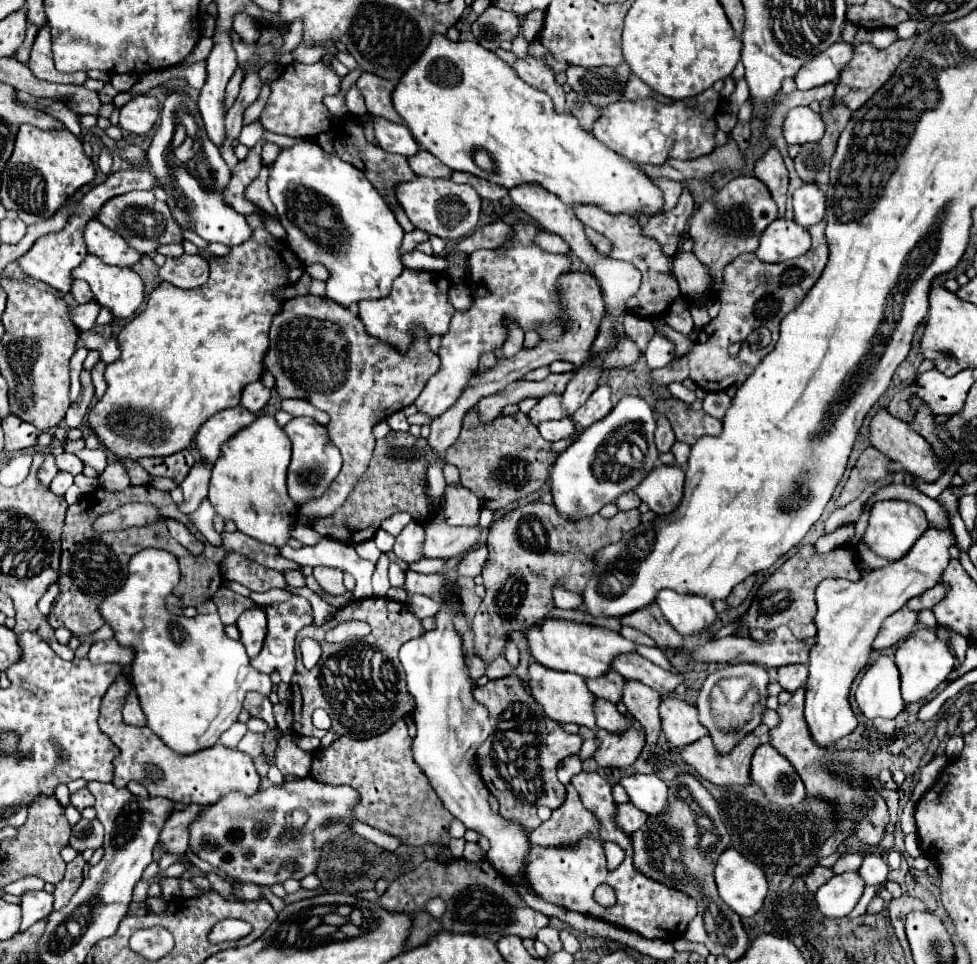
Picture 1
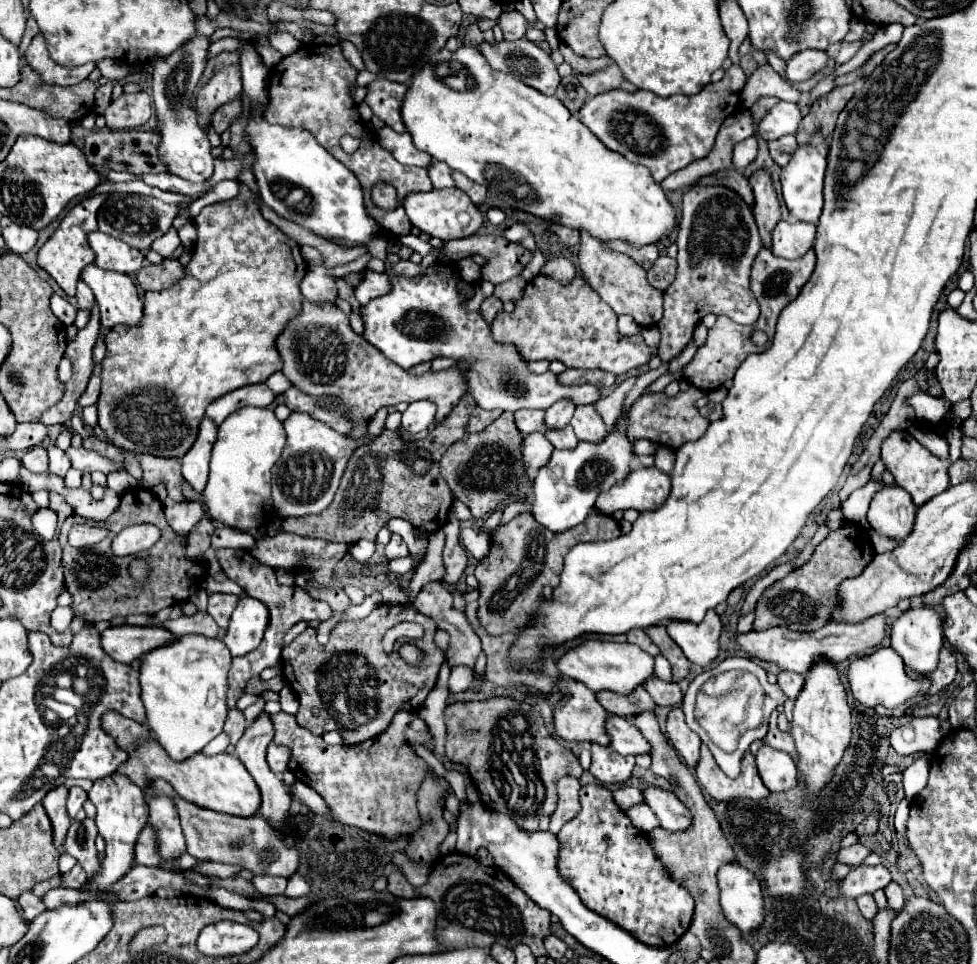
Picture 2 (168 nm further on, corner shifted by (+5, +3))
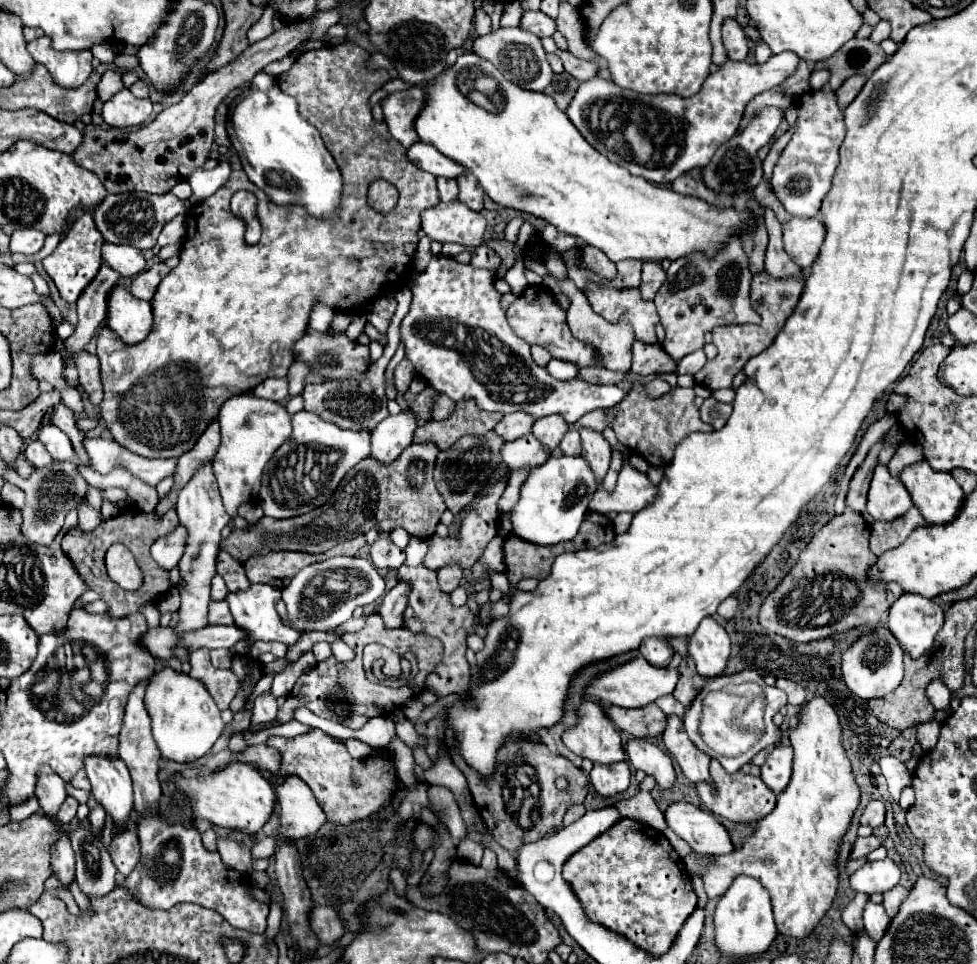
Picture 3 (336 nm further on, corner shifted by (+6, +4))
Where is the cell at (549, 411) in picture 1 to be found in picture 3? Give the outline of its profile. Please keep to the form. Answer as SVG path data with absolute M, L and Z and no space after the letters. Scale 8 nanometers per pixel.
M510 413L502 417L502 421L494 427L494 431L504 441L516 441L528 435L532 431L532 425L534 425L534 417L530 417L528 413Z

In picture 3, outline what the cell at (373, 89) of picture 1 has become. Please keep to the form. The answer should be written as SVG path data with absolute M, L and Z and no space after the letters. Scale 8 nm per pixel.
M418 87L392 93L382 101L384 119L388 123L388 129L392 137L398 143L402 143L406 149L420 141L418 133L414 131L414 121L418 113L422 111L424 103L426 103L426 93L424 89L418 89Z

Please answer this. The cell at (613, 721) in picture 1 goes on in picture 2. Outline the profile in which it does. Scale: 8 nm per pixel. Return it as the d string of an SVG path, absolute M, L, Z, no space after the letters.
M615 714L607 716L607 736L611 740L609 746L623 756L627 754L635 756L641 752L649 754L647 740L641 736L641 732L631 722L627 722L621 716L615 716Z

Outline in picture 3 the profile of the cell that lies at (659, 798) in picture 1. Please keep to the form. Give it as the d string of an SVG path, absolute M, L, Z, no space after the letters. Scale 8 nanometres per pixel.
M672 803L666 809L666 823L696 853L722 855L734 851L726 827L710 811L702 811L692 803Z

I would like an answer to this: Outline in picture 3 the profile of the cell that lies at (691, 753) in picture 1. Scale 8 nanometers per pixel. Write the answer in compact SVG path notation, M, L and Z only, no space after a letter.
M712 759L710 763L710 775L714 779L714 789L710 789L710 785L698 785L696 789L706 809L712 811L714 815L730 819L734 823L752 823L752 821L760 821L762 817L766 817L776 805L776 795L768 789L768 785L760 777L744 775L742 771L728 775L716 759Z

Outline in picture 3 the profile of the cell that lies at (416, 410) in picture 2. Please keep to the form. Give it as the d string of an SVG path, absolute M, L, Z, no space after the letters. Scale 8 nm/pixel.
M412 411L400 415L388 415L374 431L370 439L370 457L382 465L392 463L408 445L416 429L416 415Z

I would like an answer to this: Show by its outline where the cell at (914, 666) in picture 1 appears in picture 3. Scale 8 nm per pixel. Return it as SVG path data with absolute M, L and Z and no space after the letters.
M902 593L890 607L888 629L912 657L922 657L942 627L944 611L932 599L914 593Z

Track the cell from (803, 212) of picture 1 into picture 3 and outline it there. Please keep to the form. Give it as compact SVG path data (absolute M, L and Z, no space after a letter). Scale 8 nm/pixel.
M826 89L806 91L798 97L796 105L800 105L798 121L790 143L774 167L772 189L790 215L816 217L838 167L838 147L844 137L844 113L838 107L836 93Z

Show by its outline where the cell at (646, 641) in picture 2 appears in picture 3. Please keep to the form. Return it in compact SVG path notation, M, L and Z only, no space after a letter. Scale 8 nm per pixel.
M646 639L640 645L640 655L654 667L668 667L674 655L674 649L670 647L670 643L666 639Z

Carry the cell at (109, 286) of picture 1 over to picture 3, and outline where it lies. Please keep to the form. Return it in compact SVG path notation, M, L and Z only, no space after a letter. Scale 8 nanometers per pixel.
M118 287L110 293L106 325L126 345L136 345L152 331L152 305L148 301L138 301L124 287Z

